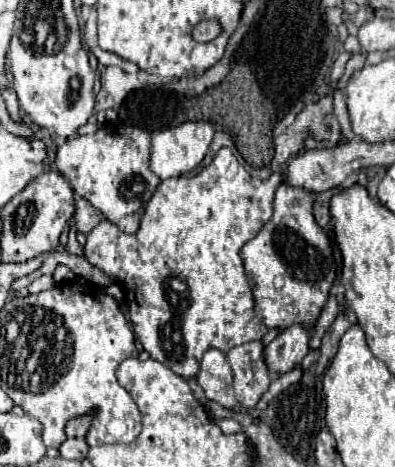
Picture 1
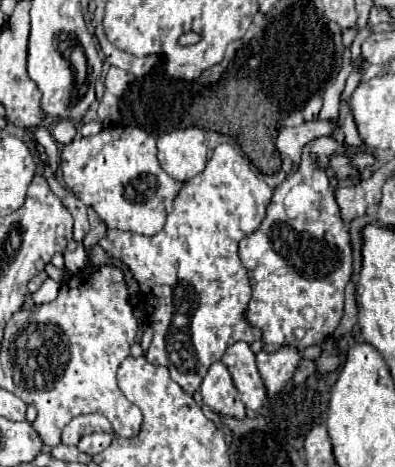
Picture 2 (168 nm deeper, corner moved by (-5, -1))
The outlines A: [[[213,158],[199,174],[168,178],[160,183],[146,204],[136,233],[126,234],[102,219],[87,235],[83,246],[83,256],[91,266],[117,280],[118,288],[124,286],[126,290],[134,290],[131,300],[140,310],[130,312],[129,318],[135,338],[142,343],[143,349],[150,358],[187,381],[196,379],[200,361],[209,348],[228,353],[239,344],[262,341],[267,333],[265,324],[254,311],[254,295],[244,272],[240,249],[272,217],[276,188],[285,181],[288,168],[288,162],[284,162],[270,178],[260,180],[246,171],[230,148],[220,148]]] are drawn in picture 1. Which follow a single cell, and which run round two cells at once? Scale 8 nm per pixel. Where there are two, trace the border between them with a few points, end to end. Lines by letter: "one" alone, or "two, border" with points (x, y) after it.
A: one

